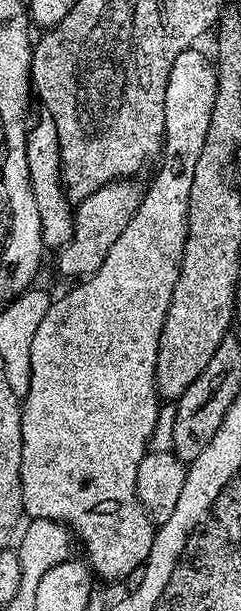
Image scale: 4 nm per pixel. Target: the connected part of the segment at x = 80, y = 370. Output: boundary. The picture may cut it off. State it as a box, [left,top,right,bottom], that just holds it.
[20,47,218,579]

